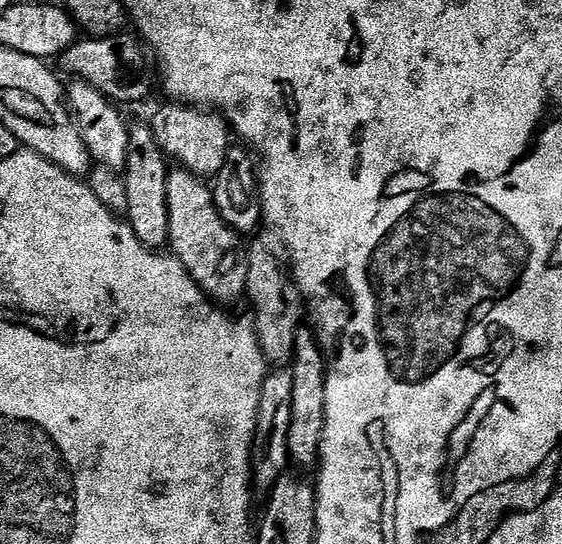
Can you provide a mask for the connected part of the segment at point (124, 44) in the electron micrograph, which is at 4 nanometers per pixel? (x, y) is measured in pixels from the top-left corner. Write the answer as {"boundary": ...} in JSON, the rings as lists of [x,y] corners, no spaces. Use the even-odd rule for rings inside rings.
{"boundary":[[[126,32],[119,33],[113,38],[87,37],[85,40],[75,41],[74,45],[60,56],[61,62],[63,75],[71,74],[71,79],[87,82],[92,88],[96,88],[96,92],[100,92],[115,104],[142,102],[150,94],[152,66],[148,61],[147,51],[137,37],[129,38]]]}

